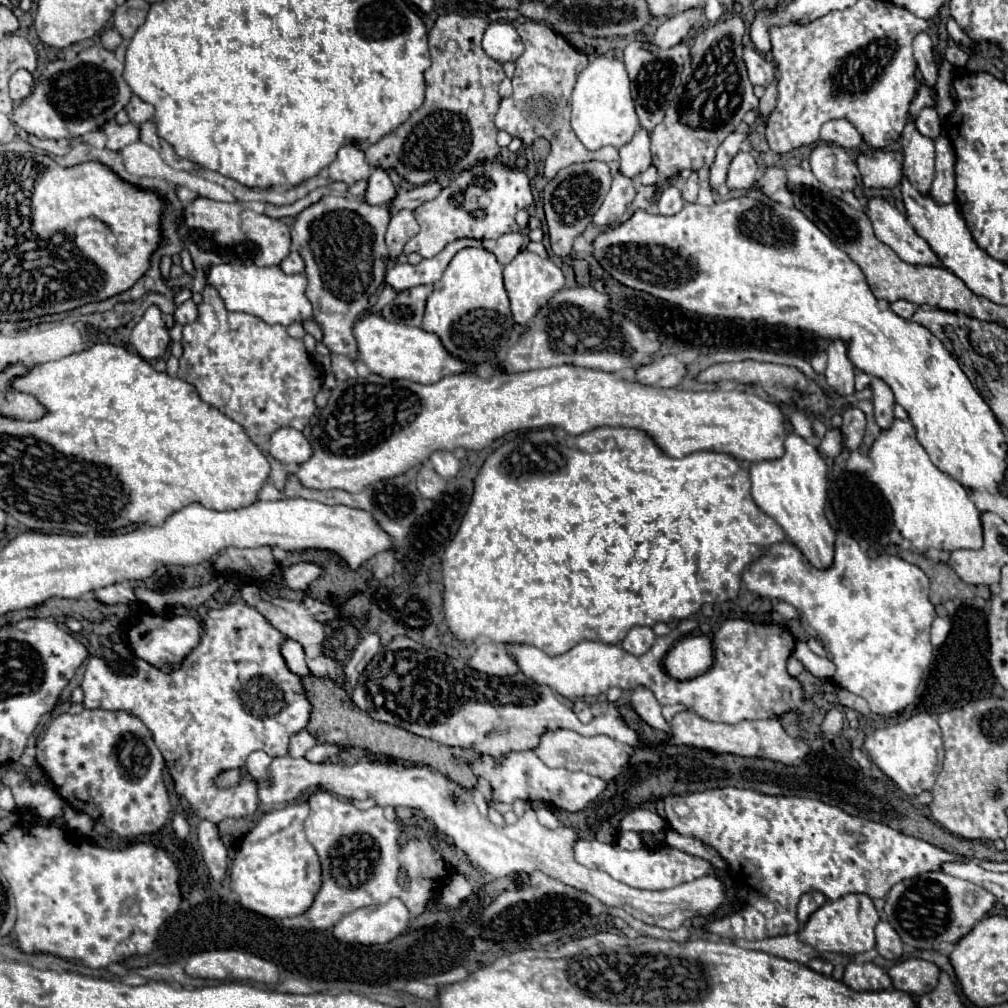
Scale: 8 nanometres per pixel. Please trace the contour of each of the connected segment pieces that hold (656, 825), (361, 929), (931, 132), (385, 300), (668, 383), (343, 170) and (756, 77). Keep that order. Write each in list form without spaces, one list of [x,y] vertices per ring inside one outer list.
[[[638,808],[638,810],[634,810],[622,818],[622,830],[658,834],[658,832],[668,832],[670,826],[658,812]]]
[[[394,898],[382,906],[358,908],[350,912],[332,928],[332,934],[344,944],[384,944],[402,934],[408,920],[408,908],[402,900]]]
[[[922,108],[920,116],[916,118],[916,128],[930,138],[938,138],[940,134],[940,118],[936,108]]]
[[[386,288],[386,290],[382,292],[382,296],[378,298],[378,302],[374,304],[374,308],[372,308],[372,312],[380,312],[380,310],[382,310],[382,308],[384,308],[386,304],[390,304],[390,302],[392,302],[392,300],[396,298],[396,294],[398,294],[398,292],[396,292],[394,288]]]
[[[664,356],[636,368],[634,382],[656,388],[674,388],[684,376],[684,364],[676,356]]]
[[[342,146],[336,160],[328,166],[328,176],[332,182],[344,182],[348,186],[366,180],[372,168],[366,164],[366,156],[356,146]]]
[[[746,48],[744,50],[744,62],[746,62],[746,68],[748,68],[750,82],[754,86],[766,88],[774,82],[774,66],[762,54],[758,54],[756,50]]]

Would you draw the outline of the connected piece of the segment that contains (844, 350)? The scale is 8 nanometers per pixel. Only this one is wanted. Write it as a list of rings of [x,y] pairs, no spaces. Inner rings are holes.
[[[832,340],[828,346],[826,380],[838,394],[854,392],[854,364],[848,358],[848,342]]]

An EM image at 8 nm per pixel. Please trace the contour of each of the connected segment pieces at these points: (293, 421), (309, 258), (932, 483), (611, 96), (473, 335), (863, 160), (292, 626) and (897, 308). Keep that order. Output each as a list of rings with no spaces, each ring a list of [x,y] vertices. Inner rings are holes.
[[[206,286],[202,292],[202,304],[198,306],[196,322],[184,326],[182,348],[184,354],[180,358],[178,378],[192,384],[206,404],[218,408],[222,414],[242,424],[242,428],[256,446],[264,446],[270,436],[282,426],[304,430],[310,424],[310,418],[316,410],[314,396],[318,394],[324,376],[310,362],[304,342],[300,338],[288,336],[284,326],[266,324],[252,314],[228,312],[218,292]]]
[[[330,196],[300,212],[292,226],[292,244],[306,264],[306,296],[312,304],[314,322],[322,328],[322,344],[334,354],[354,356],[356,360],[352,326],[356,318],[368,310],[372,296],[370,286],[384,282],[384,256],[388,254],[384,234],[388,222],[388,210],[384,206],[366,204],[362,196]]]
[[[894,420],[888,430],[882,430],[880,438],[870,448],[870,460],[874,468],[866,474],[868,480],[874,482],[890,502],[896,528],[920,554],[930,548],[946,552],[960,548],[982,548],[982,512],[958,482],[932,464],[910,422]]]
[[[598,56],[578,74],[572,92],[572,128],[588,150],[600,150],[602,146],[622,148],[638,132],[640,126],[630,98],[628,76],[620,60]]]
[[[464,248],[452,258],[426,302],[422,330],[436,334],[448,354],[466,364],[478,366],[496,356],[500,344],[508,342],[514,320],[502,282],[502,264],[498,264],[492,252],[484,248]]]
[[[862,150],[856,158],[866,188],[894,188],[902,180],[902,154],[886,150]]]
[[[252,584],[242,588],[242,598],[246,600],[246,604],[250,604],[258,612],[262,612],[270,620],[270,624],[274,624],[274,628],[278,628],[286,638],[292,638],[304,646],[306,662],[314,676],[318,676],[318,678],[334,678],[336,676],[338,686],[346,684],[346,676],[342,674],[342,664],[324,652],[324,640],[330,636],[332,630],[328,624],[318,620],[318,618],[338,618],[338,610],[334,606],[324,604],[310,596],[306,596],[302,602],[290,601],[281,597],[256,600],[256,586],[252,586]]]
[[[896,300],[896,302],[892,302],[892,304],[890,304],[890,310],[892,310],[894,314],[898,314],[900,318],[908,320],[908,318],[912,318],[912,314],[914,314],[916,306],[914,306],[912,302],[908,302],[908,300]]]

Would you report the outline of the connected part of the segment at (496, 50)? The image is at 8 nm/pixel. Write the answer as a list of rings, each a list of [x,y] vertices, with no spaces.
[[[506,20],[488,24],[484,40],[482,40],[482,48],[490,58],[494,58],[500,64],[516,62],[518,56],[522,56],[524,52],[524,44],[516,28]]]

